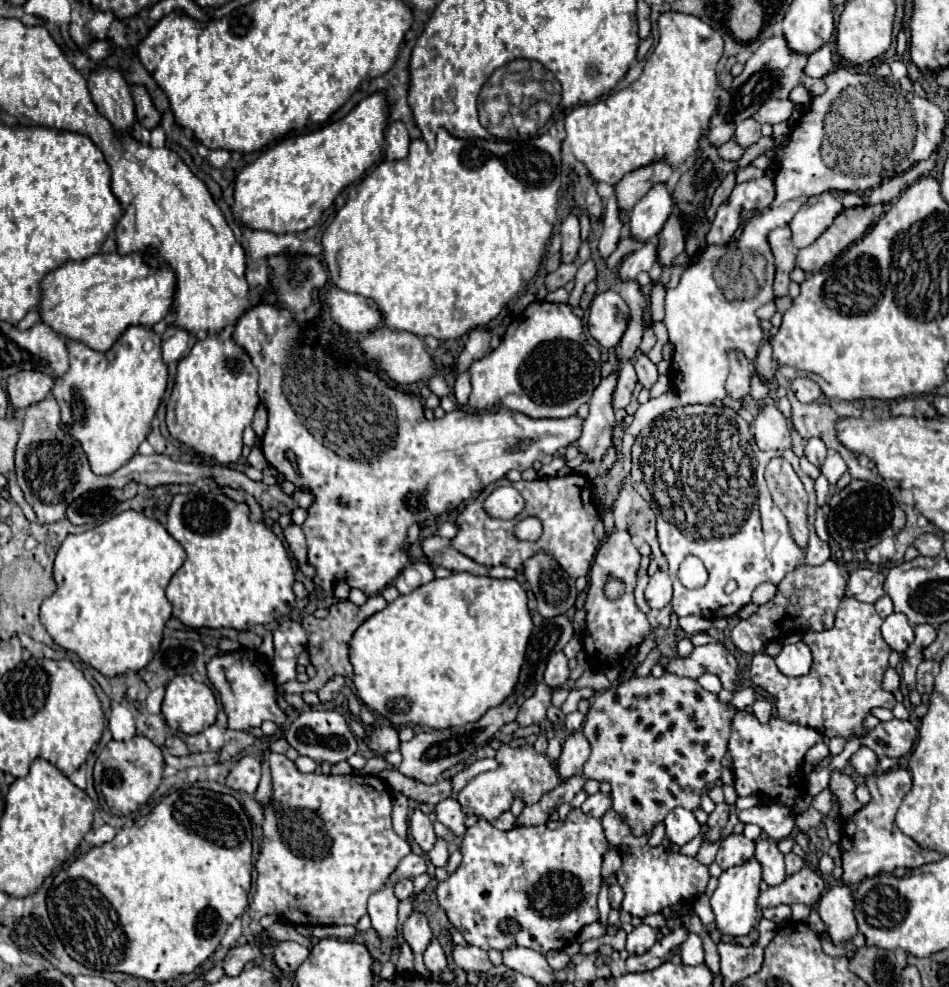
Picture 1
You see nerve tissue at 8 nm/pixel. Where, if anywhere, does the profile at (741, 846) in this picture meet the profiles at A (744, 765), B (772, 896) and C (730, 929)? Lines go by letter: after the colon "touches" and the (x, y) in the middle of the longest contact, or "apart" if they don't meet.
A: apart
B: apart
C: touches (738, 865)

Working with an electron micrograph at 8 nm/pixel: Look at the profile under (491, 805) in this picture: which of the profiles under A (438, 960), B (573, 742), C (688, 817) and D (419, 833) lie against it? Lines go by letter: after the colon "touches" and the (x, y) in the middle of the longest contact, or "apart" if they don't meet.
A: apart
B: touches (557, 773)
C: apart
D: apart

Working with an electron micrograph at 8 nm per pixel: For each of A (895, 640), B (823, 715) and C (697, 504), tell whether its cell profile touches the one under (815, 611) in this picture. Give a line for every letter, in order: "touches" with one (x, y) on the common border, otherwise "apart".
A: apart
B: touches (833, 623)
C: touches (802, 564)

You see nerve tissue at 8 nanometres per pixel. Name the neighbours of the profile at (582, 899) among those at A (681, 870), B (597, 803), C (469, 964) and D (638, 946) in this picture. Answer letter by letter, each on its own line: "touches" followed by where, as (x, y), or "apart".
A: touches (604, 834)
B: touches (588, 814)
C: touches (479, 947)
D: apart

